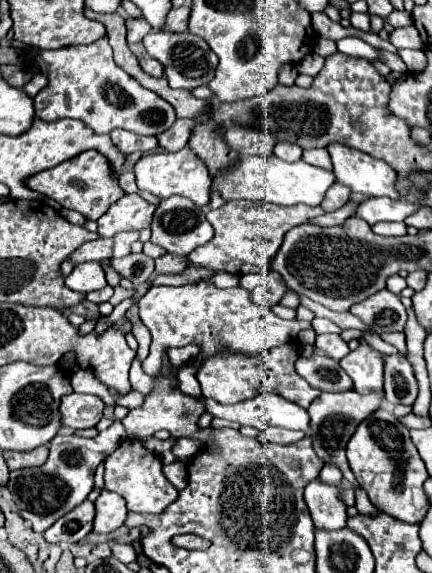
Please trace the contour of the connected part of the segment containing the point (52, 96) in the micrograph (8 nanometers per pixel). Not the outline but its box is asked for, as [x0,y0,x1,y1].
[30,35,176,135]

